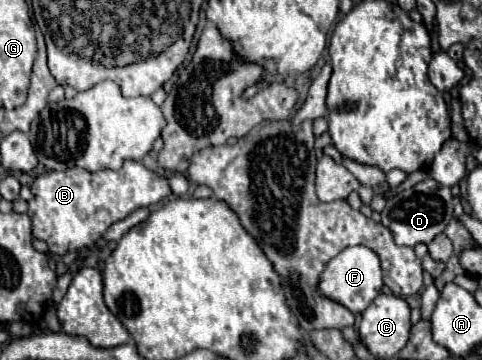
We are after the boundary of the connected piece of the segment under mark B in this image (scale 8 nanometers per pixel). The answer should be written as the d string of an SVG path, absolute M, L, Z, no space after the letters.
M126 161L120 171L100 169L90 173L80 167L66 171L46 171L30 185L32 201L28 215L32 219L32 235L48 243L52 253L78 251L98 241L104 231L140 207L166 199L172 189L166 177L146 169L140 161Z

